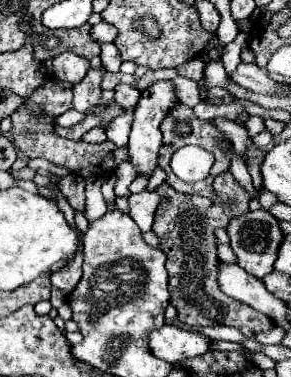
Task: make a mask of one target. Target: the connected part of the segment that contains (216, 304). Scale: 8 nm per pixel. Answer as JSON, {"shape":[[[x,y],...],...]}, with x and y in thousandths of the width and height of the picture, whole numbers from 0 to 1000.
{"shape":[[[787,454],[739,469],[739,507],[766,533],[801,533],[801,549],[759,549],[725,528],[684,517],[636,517],[601,507],[581,485],[553,485],[533,501],[567,528],[546,538],[533,565],[526,613],[553,634],[553,660],[574,676],[574,719],[581,719],[581,777],[588,809],[615,825],[615,851],[649,862],[801,862],[821,867],[835,883],[869,894],[897,873],[938,873],[924,841],[869,825],[856,809],[808,798],[801,788],[773,782],[753,761],[753,682],[746,682],[746,634],[739,613],[780,602],[801,576],[818,576],[856,560],[856,507],[828,496]]]}

